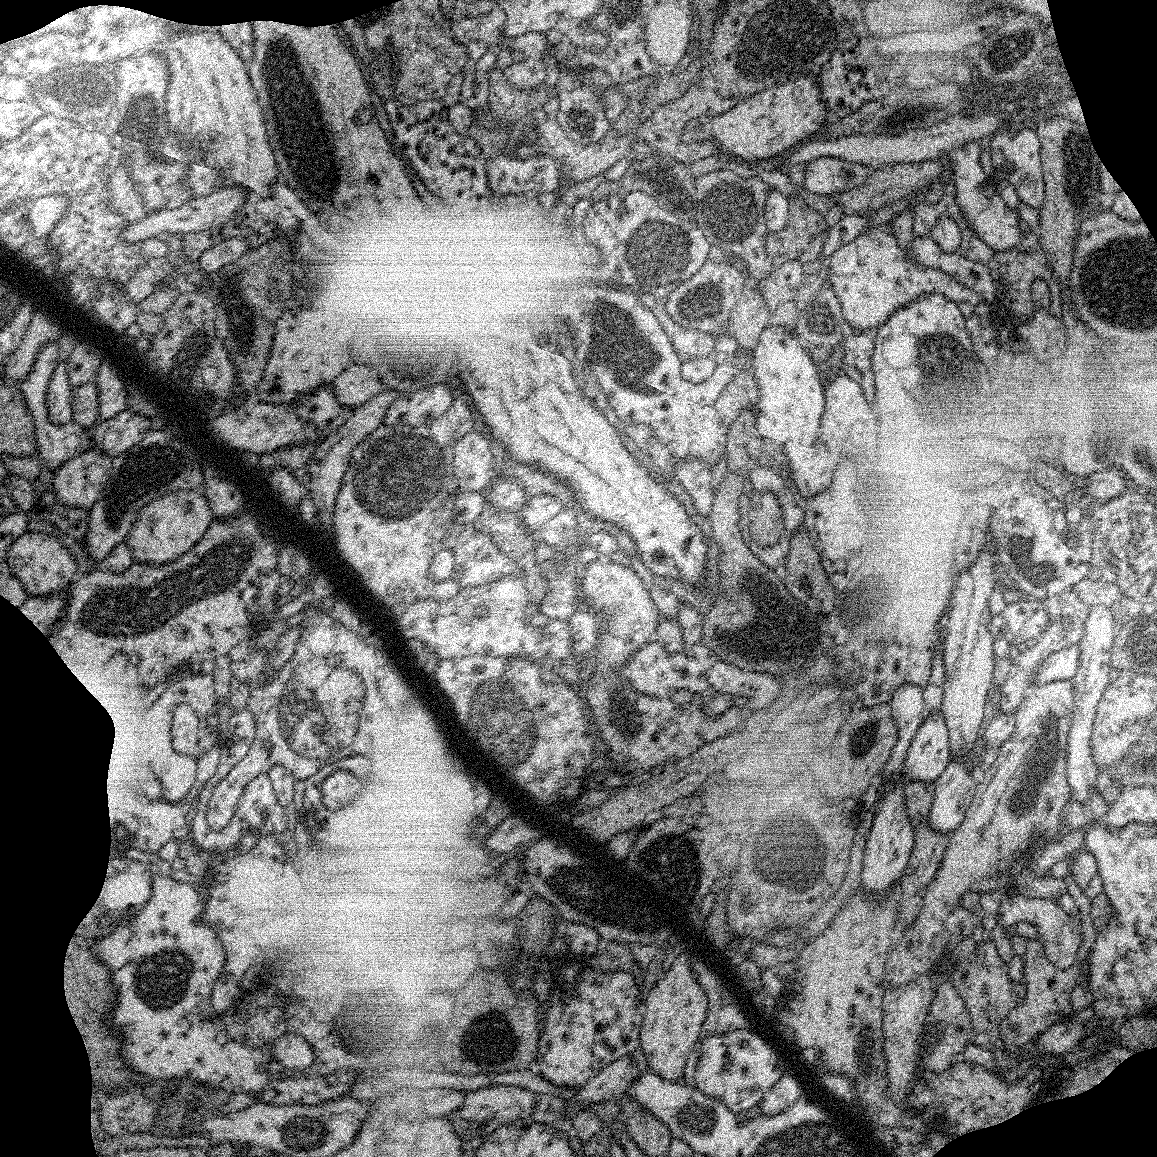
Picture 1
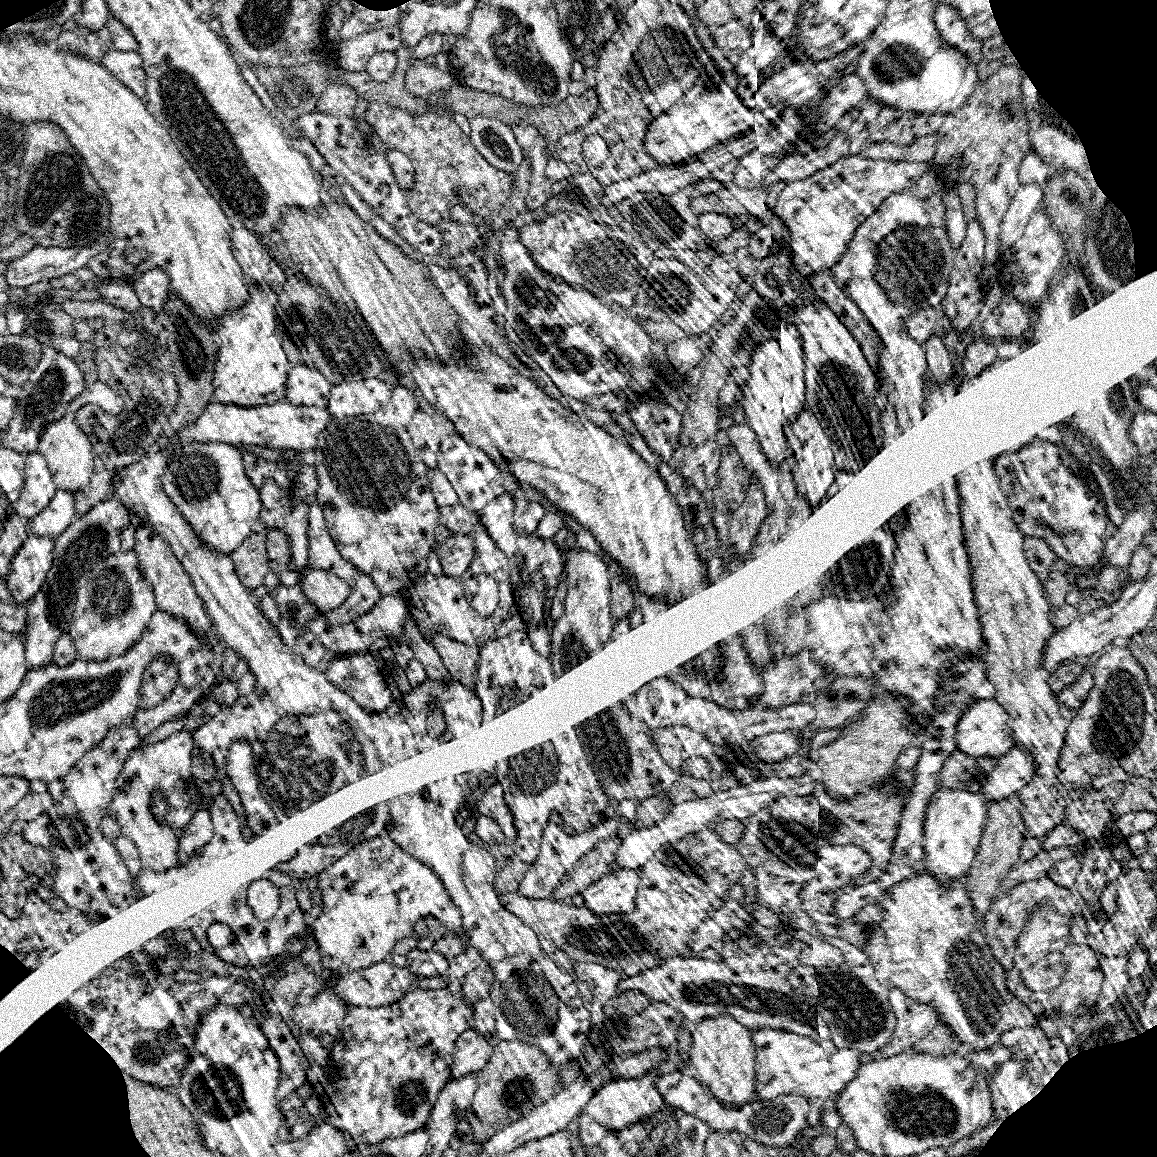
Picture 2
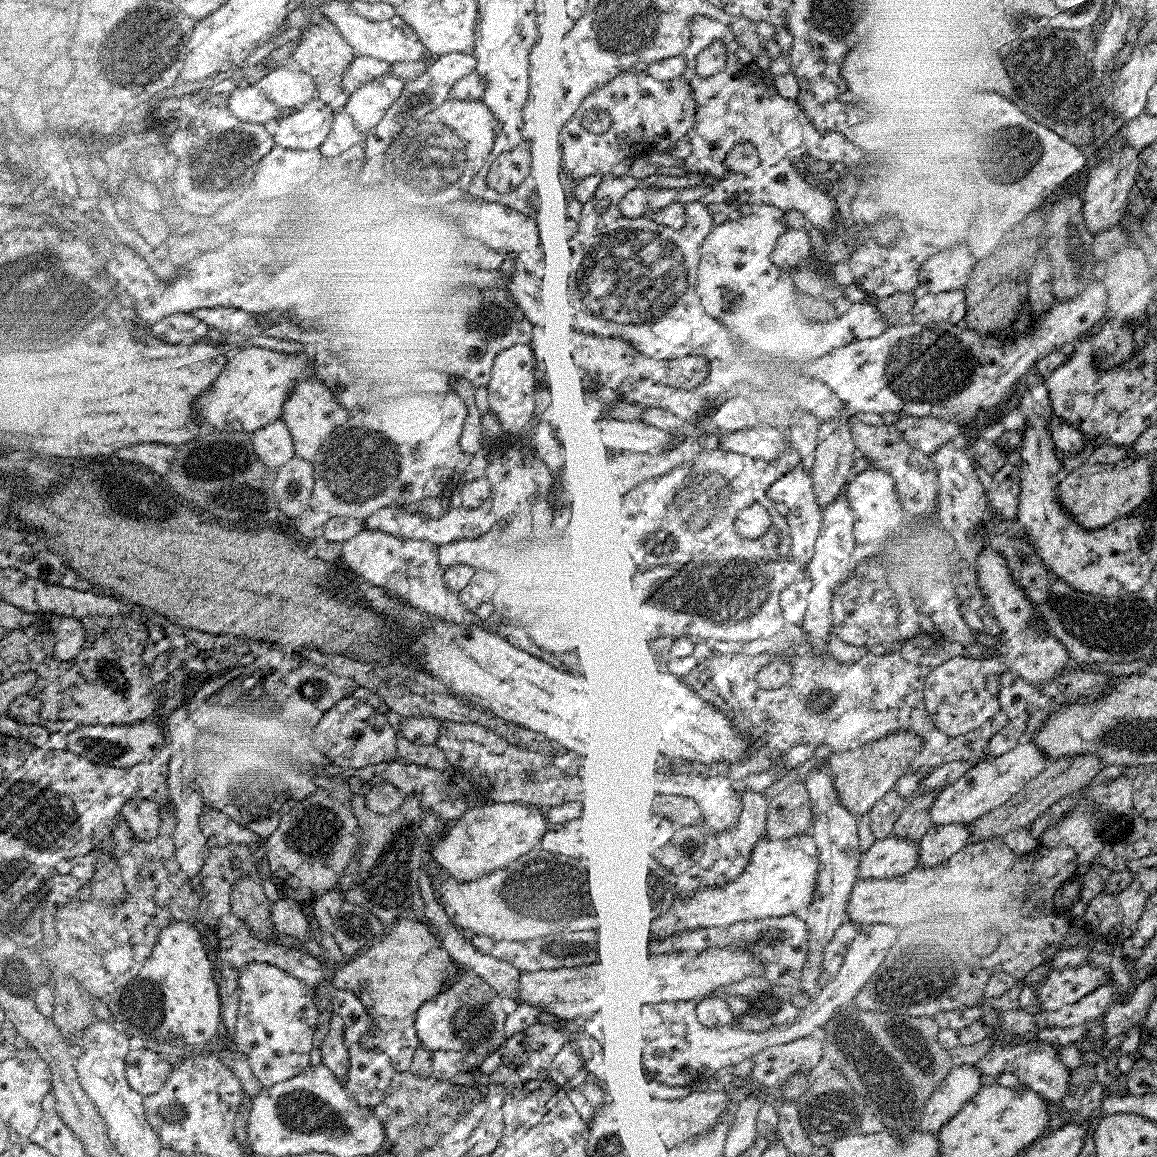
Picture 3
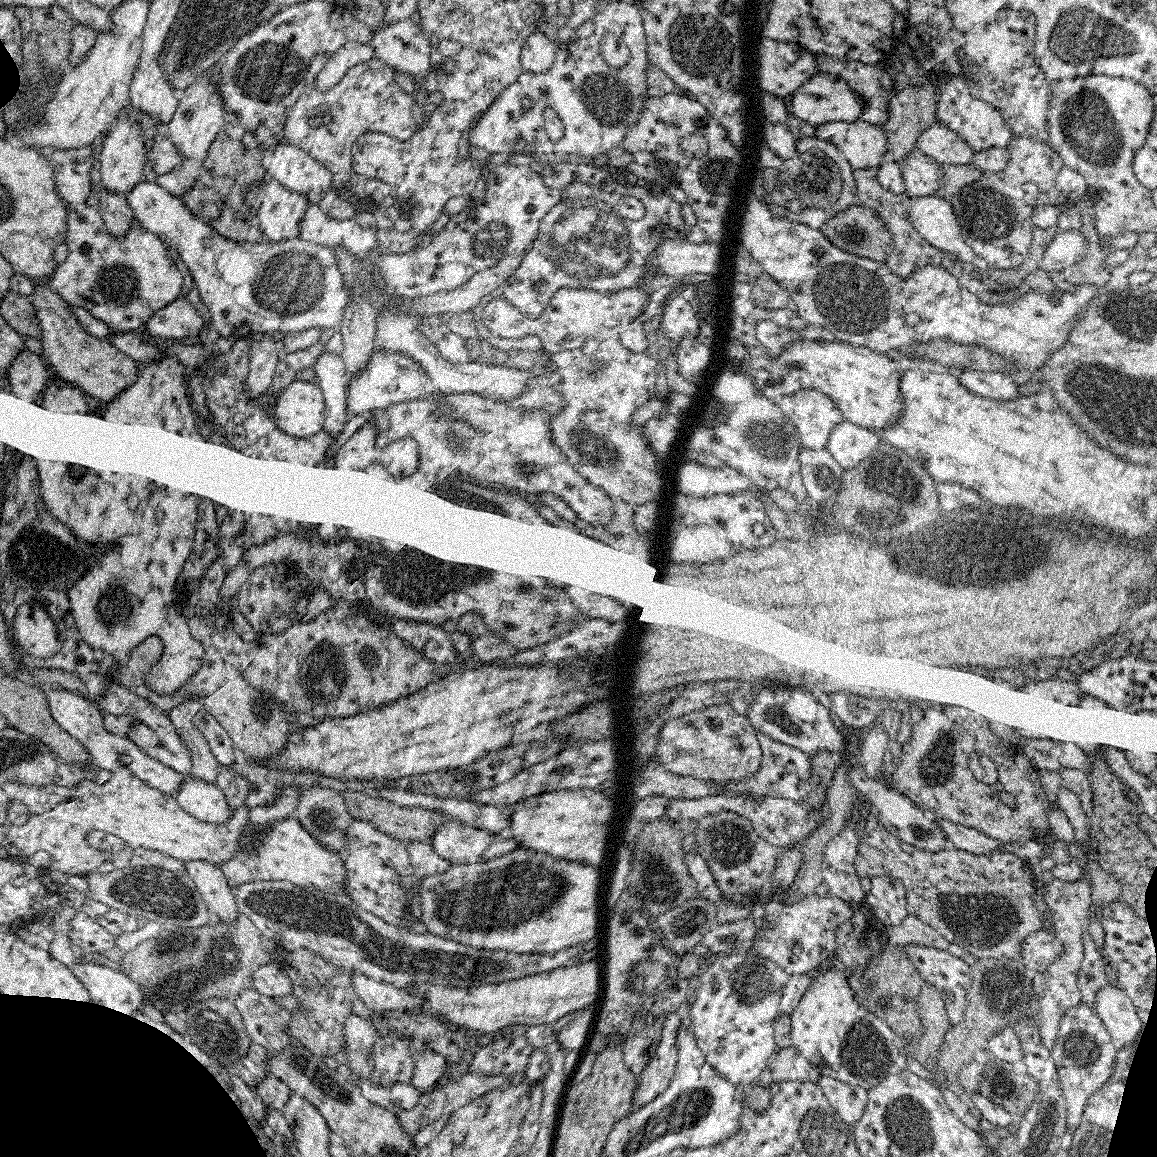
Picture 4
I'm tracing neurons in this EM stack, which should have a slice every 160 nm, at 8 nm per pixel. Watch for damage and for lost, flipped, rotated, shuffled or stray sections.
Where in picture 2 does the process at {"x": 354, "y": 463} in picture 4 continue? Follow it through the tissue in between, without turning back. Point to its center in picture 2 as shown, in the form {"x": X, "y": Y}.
{"x": 559, "y": 848}

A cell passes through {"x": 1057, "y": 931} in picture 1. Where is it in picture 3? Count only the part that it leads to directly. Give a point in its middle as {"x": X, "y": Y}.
{"x": 1065, "y": 986}

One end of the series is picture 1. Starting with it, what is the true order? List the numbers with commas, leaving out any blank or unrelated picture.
1, 2, 3, 4

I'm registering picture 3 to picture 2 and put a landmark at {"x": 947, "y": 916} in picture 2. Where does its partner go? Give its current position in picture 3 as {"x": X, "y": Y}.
{"x": 1054, "y": 749}

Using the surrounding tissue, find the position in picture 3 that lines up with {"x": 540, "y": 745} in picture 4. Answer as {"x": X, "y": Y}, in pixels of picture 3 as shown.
{"x": 550, "y": 751}

